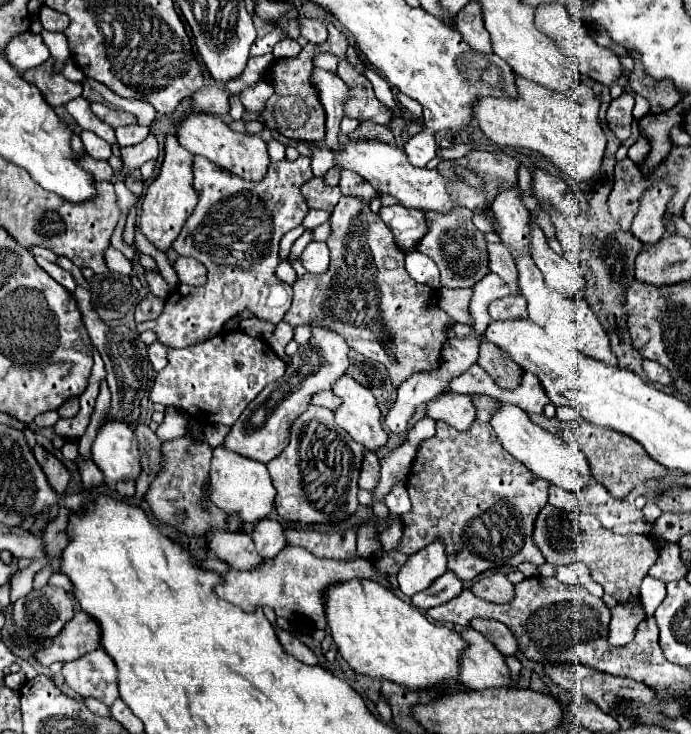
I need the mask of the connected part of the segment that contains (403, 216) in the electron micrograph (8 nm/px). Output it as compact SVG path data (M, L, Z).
M402 204L382 206L378 214L380 214L382 222L392 230L396 244L400 246L402 252L416 250L416 246L420 244L420 240L428 232L426 214L416 212L416 210L408 210Z

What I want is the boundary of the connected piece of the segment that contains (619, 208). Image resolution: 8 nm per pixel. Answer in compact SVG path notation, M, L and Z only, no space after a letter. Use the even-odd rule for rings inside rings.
M622 160L614 168L614 188L608 198L612 218L630 232L630 224L634 214L638 212L638 198L644 188L648 188L652 180L644 180L638 166L632 160Z

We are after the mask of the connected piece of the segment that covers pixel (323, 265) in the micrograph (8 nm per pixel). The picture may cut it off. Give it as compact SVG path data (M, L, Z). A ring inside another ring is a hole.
M310 242L304 248L304 252L300 254L300 264L310 274L322 274L322 272L326 272L328 264L330 264L326 242Z

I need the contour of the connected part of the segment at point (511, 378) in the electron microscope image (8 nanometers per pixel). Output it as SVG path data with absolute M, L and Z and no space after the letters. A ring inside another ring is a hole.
M482 342L480 344L480 358L478 364L492 376L492 380L496 384L500 384L500 388L504 390L514 390L520 386L522 382L522 370L520 366L512 360L512 356L508 352L504 352L502 348L498 348L492 342Z

